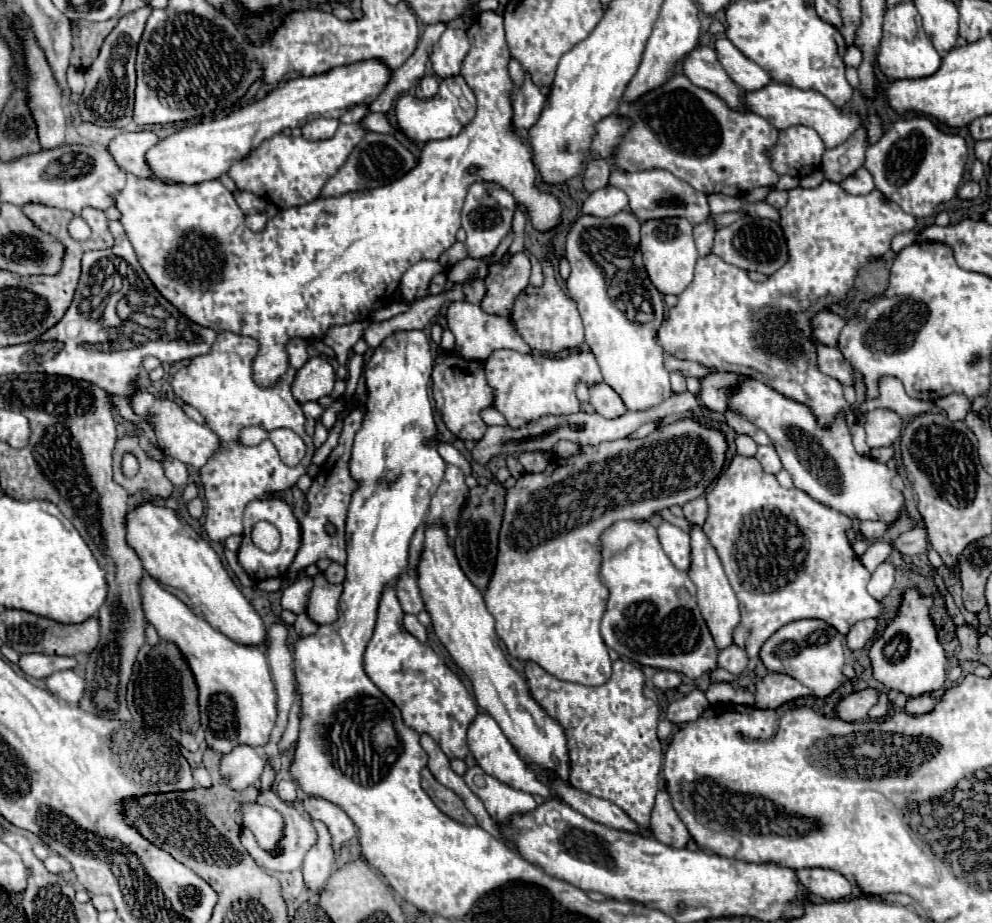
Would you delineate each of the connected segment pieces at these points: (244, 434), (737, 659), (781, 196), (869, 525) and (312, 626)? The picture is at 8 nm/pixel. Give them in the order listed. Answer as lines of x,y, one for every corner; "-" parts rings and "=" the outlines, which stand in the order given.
249,426
249,428
243,428
237,442
243,444
243,446
257,446
259,442
267,440
267,432
259,426
=
731,644
729,648
725,648
719,656
717,656
717,666
725,668
731,674
741,674
747,668
747,654
743,648
=
771,190
771,192
767,194
765,202
767,202
767,204
771,204
771,206
775,206
775,208
779,210
779,208
783,208
783,206
787,204
787,192
777,192
777,190
=
861,522
859,534
861,534
865,540
877,540
879,536
883,536
883,532
885,532
887,528
889,528
889,526
883,524
883,522
=
301,612
301,614
297,616
297,622
293,624
293,628
295,628
295,632
297,632
299,636
311,636
319,626
317,626
315,622
311,622
311,618
309,618
305,612

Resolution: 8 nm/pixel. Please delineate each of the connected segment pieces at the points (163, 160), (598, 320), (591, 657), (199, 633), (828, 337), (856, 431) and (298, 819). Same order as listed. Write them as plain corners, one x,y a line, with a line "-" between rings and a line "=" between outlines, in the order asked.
367,60
341,66
319,76
281,82
265,98
239,108
221,120
185,126
179,132
163,138
147,152
147,162
155,176
165,182
199,184
205,180
217,180
231,168
233,162
245,158
263,140
279,134
281,130
303,126
315,118
341,118
349,108
373,102
389,82
389,76
389,68
385,68
379,60
=
619,212
613,218
579,216
575,220
565,242
565,258
569,260
569,266
571,266
571,274
567,278
567,292
577,302
577,308
585,326
585,342
589,344
591,352
597,356
605,382
613,390
617,390
627,410
647,410
651,406
661,404
671,394
669,372
665,368
667,354
657,342
657,330
665,318
665,302
655,288
649,288
655,316
651,322
645,322
645,324
631,322
627,314
617,308
615,300
607,292
603,270
589,256
589,248
595,240
605,242
603,246
611,246
611,234
615,234
617,238
623,238
629,248
637,248
639,220
631,212
=
683,418
683,420
675,420
671,424
663,424
659,430
651,432
645,438
623,438
623,440
615,440
615,442
601,442
597,446
579,446
579,454
573,454
569,458
557,458
553,462
549,462
545,472
539,474
523,474
517,484
507,490
507,504
505,504
505,516
503,516
503,526
501,526
501,540
499,540
499,554
497,554
497,564
495,564
495,572
493,578
489,582
489,588
485,592
485,604
489,608
489,612
495,618
495,628
499,638
505,642
507,650
511,656
527,662
533,660
539,666
543,666
549,674
555,674
557,678
569,680
569,682
579,682
585,686
601,686
611,678
611,660
607,654
607,646
599,634
599,624
603,618
603,612
607,608
607,598
609,598
609,590
603,586
601,576
599,576
599,568
601,568
601,534
615,524
617,520
649,520
651,516
655,516
657,512
671,508
671,506
683,506
689,500
695,500
699,496
705,494
705,488
709,488
713,484
713,480
721,474
723,464
725,464
725,452
727,452
727,440
725,434
721,430
713,430
707,428
691,418
=
145,576
141,580
141,598
143,598
143,610
145,618
157,628
161,640
175,642
183,656
187,658
195,682
199,686
199,708
201,708
201,728
205,732
207,744
221,752
229,754
235,746
247,744
247,746
265,746
271,740
271,730
277,722
277,692
275,684
271,680
271,670
267,664
267,658
261,648
257,646
241,646
215,628
211,628
209,622
195,616
177,596
167,592
163,586
159,586
151,576
=
819,310
819,314
811,318
811,330
815,340
827,346
837,346
837,338
843,326
845,326
845,320
829,310
=
855,424
851,426
851,436
853,436
853,444
855,444
855,450
859,454
869,454
869,448
865,444
865,432
863,432
863,426
=
273,790
261,792
257,800
259,800
261,804
269,804
271,808
275,808
275,810
279,810
279,812
283,814
283,820
285,820
283,838
279,840
279,846
275,846
273,852
267,852
267,850
263,850
263,848
255,842
255,836
251,834
251,830
243,828
243,832
241,832
241,842
243,842
243,846
247,848
247,852
253,856
253,860
255,860
257,864
261,864
261,866
265,866
265,868
269,868
269,870
293,870
293,868
299,868
299,866
301,866
301,860
303,860
303,856
305,856
305,852
317,842
317,832
315,832
315,828
311,826
309,820
305,820
305,818
299,814
297,808
293,808
293,806
287,804
287,802
283,802

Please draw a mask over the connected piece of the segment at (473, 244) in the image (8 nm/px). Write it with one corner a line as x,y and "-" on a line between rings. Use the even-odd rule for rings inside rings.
479,180
469,186
465,206
463,206
463,230
467,232
465,246
471,258
487,258
497,250
499,242
511,232
511,220
515,208
517,208
515,198
505,188
499,188
497,184

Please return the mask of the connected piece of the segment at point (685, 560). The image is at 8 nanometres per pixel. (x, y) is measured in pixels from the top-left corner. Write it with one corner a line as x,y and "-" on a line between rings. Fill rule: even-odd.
663,522
657,528
659,534
659,542
665,550
665,554
671,558
671,562
675,564
675,568
687,572
691,566
691,538
689,534
685,534
681,528

